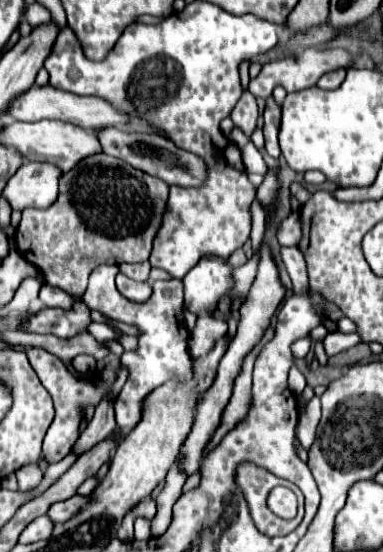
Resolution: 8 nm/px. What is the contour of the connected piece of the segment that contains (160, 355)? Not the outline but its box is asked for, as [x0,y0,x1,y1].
[83,266,193,432]

